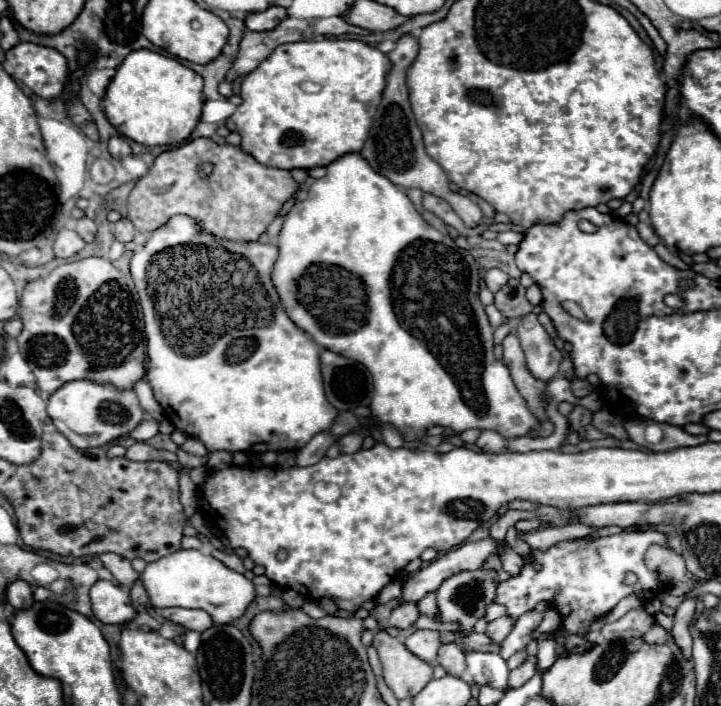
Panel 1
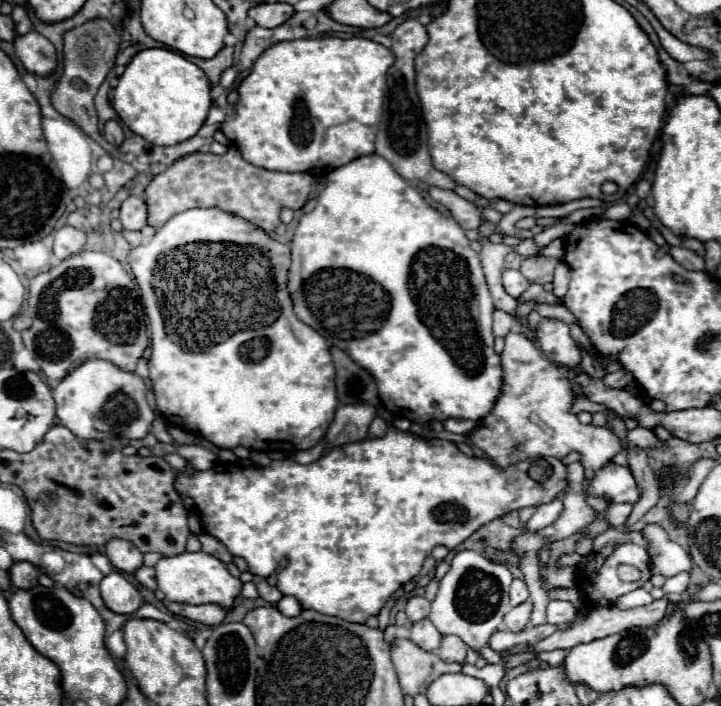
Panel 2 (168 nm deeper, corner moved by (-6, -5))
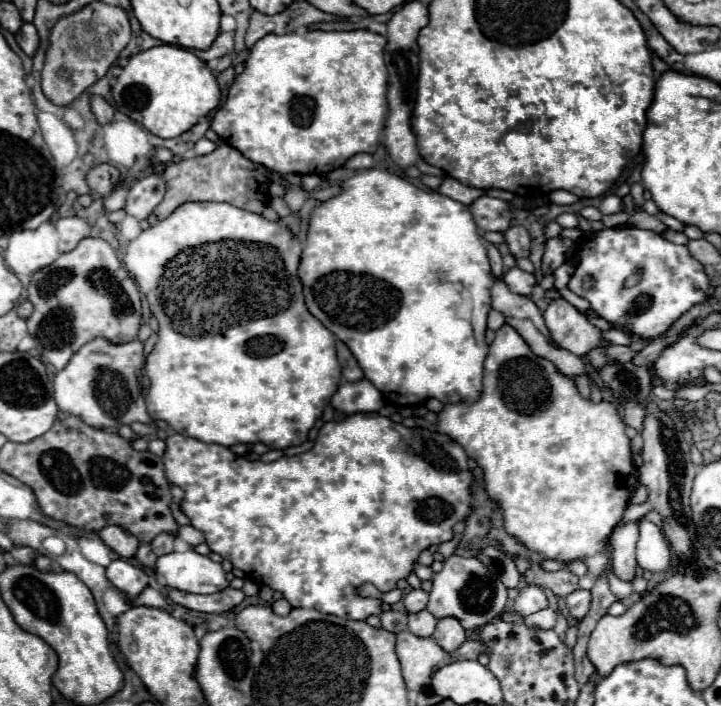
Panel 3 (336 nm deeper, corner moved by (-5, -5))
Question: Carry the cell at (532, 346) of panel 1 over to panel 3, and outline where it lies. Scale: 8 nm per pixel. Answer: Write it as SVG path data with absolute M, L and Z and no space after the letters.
M555 299L549 303L547 311L543 313L547 329L553 337L553 341L561 347L571 351L573 355L585 355L593 347L607 345L607 341L601 339L601 331L593 327L585 315L581 315L573 305L569 305L565 299Z

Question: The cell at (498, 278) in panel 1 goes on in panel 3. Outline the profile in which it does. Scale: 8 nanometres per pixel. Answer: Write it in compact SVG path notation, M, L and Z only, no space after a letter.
M513 267L509 269L505 275L503 275L503 281L507 283L507 287L513 291L513 293L519 293L519 295L531 295L533 291L533 285L537 285L537 279L533 273L527 273L519 267Z

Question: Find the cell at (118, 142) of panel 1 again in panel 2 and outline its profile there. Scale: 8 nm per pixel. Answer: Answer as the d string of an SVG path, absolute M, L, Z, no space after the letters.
M114 119L106 121L106 123L104 123L104 137L106 137L106 141L110 141L110 143L114 143L114 145L120 145L120 143L124 141L124 133L122 133L120 123L114 121Z

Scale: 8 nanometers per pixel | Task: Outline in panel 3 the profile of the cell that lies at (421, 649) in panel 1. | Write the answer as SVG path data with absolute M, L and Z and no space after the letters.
M423 611L423 613L411 613L409 615L409 631L417 637L431 637L435 633L435 625L437 625L437 619L431 617L429 611Z

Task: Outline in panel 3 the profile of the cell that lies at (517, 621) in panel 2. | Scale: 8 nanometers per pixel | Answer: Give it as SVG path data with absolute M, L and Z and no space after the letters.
M527 585L519 597L515 599L515 605L513 605L513 611L521 617L527 617L539 609L545 609L547 607L547 597L543 593L541 587L537 585Z

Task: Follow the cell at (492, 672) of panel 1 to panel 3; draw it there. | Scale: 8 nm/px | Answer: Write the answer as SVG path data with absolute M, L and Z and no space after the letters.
M451 555L449 559L445 559L443 571L433 577L433 589L429 593L427 611L435 619L455 617L463 625L463 629L481 629L505 611L505 603L507 587L497 575L491 573L489 567L485 567L477 557Z

